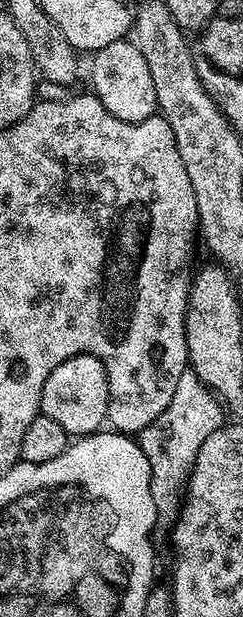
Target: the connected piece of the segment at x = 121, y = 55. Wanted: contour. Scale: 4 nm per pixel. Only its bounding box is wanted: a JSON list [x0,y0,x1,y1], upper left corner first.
[91,39,158,122]

